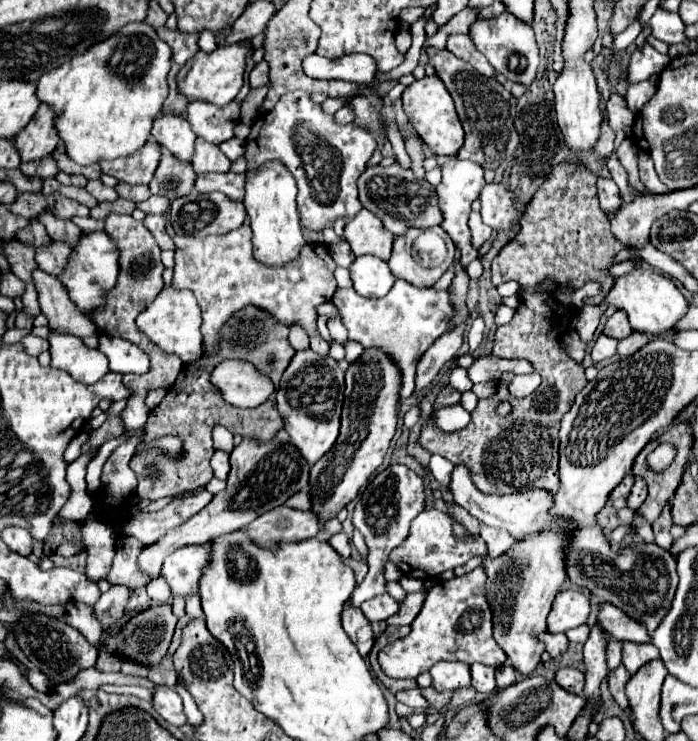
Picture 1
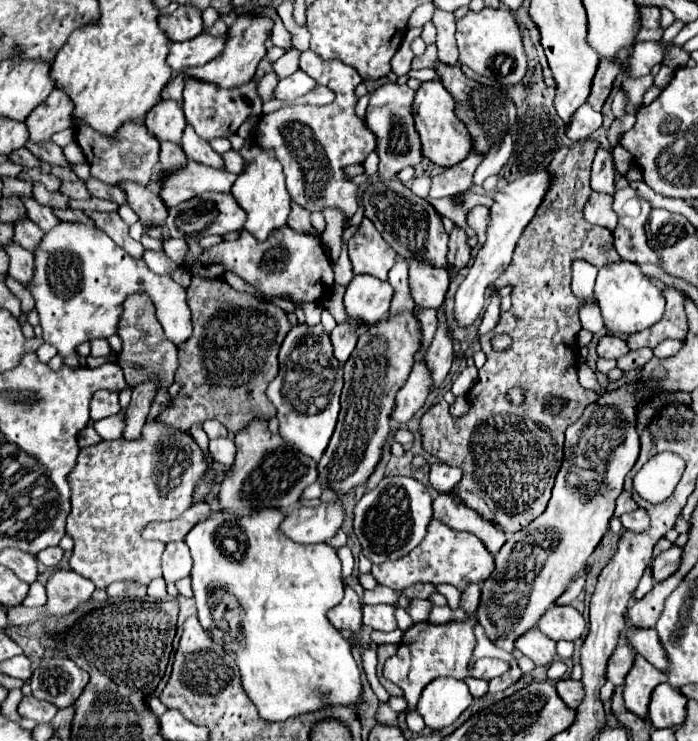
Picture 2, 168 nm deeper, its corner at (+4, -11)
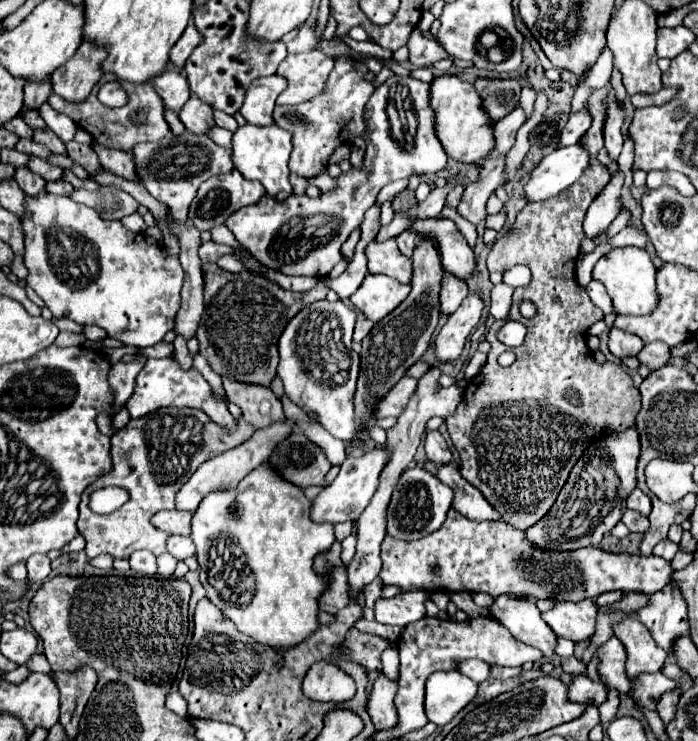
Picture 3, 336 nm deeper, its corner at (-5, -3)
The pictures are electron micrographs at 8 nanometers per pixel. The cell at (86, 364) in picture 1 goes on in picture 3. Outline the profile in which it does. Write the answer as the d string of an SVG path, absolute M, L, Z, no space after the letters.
M41 192L39 196L27 196L25 198L25 216L21 220L21 230L23 230L23 238L25 238L25 254L23 254L23 258L25 258L25 266L29 268L27 284L43 298L43 302L53 312L53 316L71 318L77 324L101 326L107 332L108 337L117 339L124 345L141 346L141 348L157 344L175 326L175 314L177 314L179 304L181 304L179 292L181 292L181 286L183 286L183 268L181 268L177 256L171 256L163 246L147 244L141 232L127 230L119 220L103 220L93 208L89 208L85 204L77 204L69 196L59 196L59 194L49 194L49 192Z

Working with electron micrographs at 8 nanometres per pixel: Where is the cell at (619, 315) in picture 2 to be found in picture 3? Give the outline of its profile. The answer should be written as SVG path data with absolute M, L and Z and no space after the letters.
M625 246L625 248L613 248L607 256L603 256L595 268L593 268L593 280L599 280L609 296L613 298L613 306L619 314L647 314L653 312L657 304L657 292L655 292L655 266L643 248Z

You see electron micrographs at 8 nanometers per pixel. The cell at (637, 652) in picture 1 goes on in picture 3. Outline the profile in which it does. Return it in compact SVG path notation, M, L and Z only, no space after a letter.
M613 636L609 638L597 652L599 656L599 664L597 664L597 672L601 676L601 682L609 688L609 690L617 690L627 694L629 692L629 678L627 672L623 668L627 652L623 652L623 644L619 644L619 640Z

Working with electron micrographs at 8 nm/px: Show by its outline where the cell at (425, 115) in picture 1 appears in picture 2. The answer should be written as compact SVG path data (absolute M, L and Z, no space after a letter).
M440 80L424 82L416 92L412 108L414 108L414 124L420 134L420 142L422 142L422 154L430 162L450 168L462 162L470 154L470 148L472 148L470 134L466 132L466 126L454 116L454 100L446 92Z

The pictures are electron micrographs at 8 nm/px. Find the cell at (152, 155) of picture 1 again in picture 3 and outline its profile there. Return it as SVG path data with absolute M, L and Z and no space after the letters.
M119 80L123 84L123 88L127 88L131 100L127 106L123 108L107 108L103 104L99 104L97 100L97 90L99 90L99 82L93 88L93 92L87 96L87 100L81 100L81 102L69 102L69 100L63 100L61 96L57 94L51 94L47 98L47 102L61 114L67 114L73 122L77 122L83 130L87 130L97 142L101 142L103 146L107 148L119 148L119 150L125 150L125 152L131 152L131 148L137 144L137 142L155 142L155 140L161 140L163 136L167 136L169 132L169 126L163 118L163 110L165 110L165 104L163 100L159 98L159 94L155 92L153 84L151 82L143 82L143 84L133 84L129 80Z

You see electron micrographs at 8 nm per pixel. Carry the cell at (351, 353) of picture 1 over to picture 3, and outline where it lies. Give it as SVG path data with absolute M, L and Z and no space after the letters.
M357 310L357 320L355 324L355 334L353 334L353 340L355 342L361 342L373 328L373 322L367 320L367 316L363 316L363 312Z

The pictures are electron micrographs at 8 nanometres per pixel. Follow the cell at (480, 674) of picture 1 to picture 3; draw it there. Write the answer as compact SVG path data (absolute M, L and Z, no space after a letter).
M471 658L471 660L459 660L457 670L461 674L469 676L471 680L475 680L477 684L481 684L483 680L489 678L489 664L483 662L483 660L475 660L475 658Z

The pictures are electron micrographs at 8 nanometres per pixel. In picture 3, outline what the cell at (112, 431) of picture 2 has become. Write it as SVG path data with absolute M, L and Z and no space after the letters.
M151 358L151 360L147 360L143 370L135 378L135 392L127 400L127 410L129 410L131 418L139 418L139 416L145 416L149 412L155 412L157 408L165 408L165 406L199 408L217 424L231 428L231 430L235 428L233 416L227 410L227 400L217 396L213 392L213 388L209 386L209 382L195 368L183 370L177 360L171 360L171 358L155 360L155 358Z

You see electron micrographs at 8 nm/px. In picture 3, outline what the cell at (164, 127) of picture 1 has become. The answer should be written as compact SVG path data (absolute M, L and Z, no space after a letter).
M165 70L159 76L153 78L153 86L159 92L159 96L165 102L165 108L179 112L179 108L187 102L191 90L187 84L187 78L183 72L177 70Z

